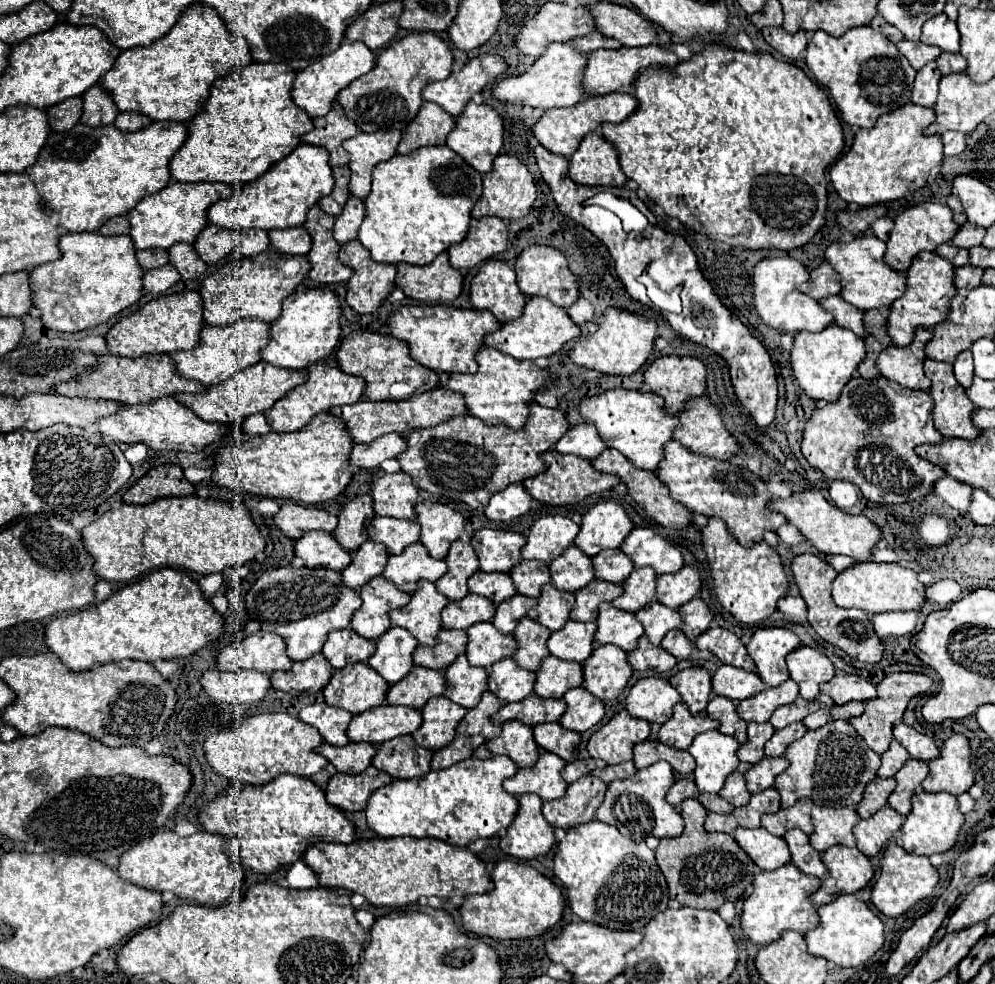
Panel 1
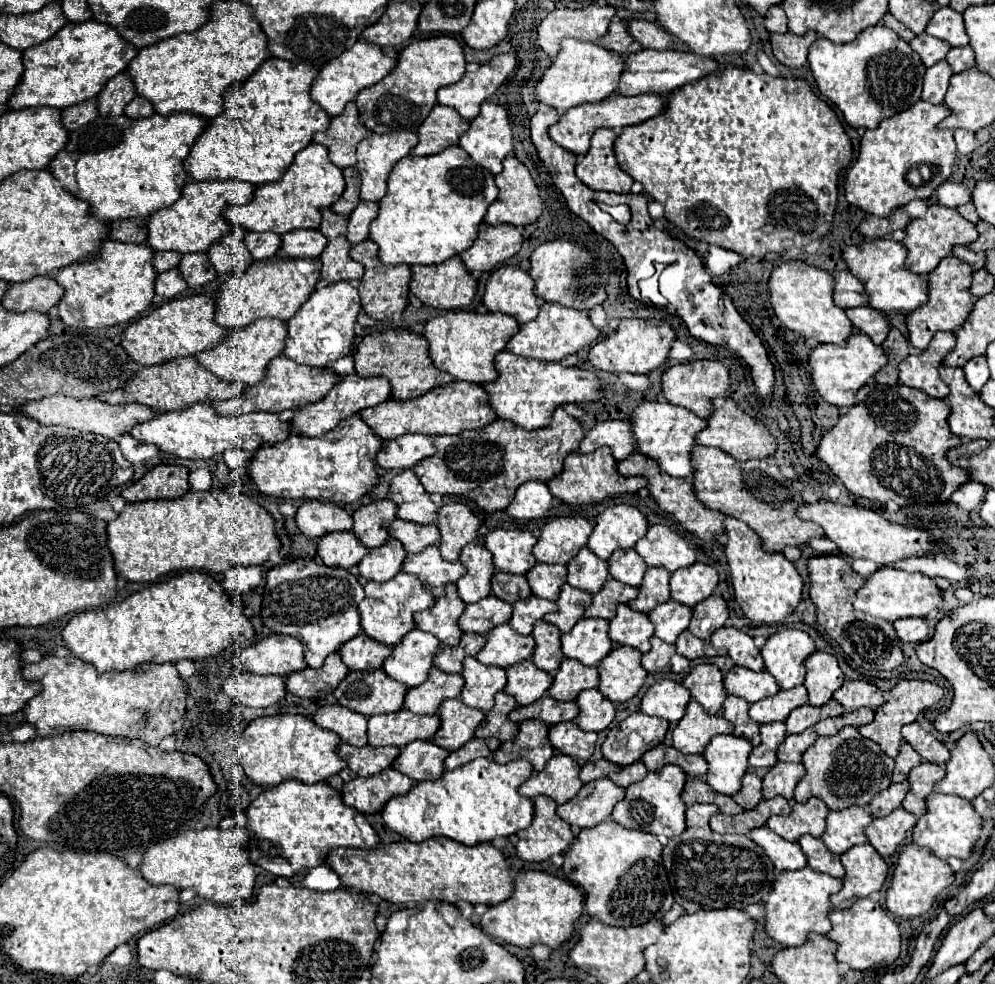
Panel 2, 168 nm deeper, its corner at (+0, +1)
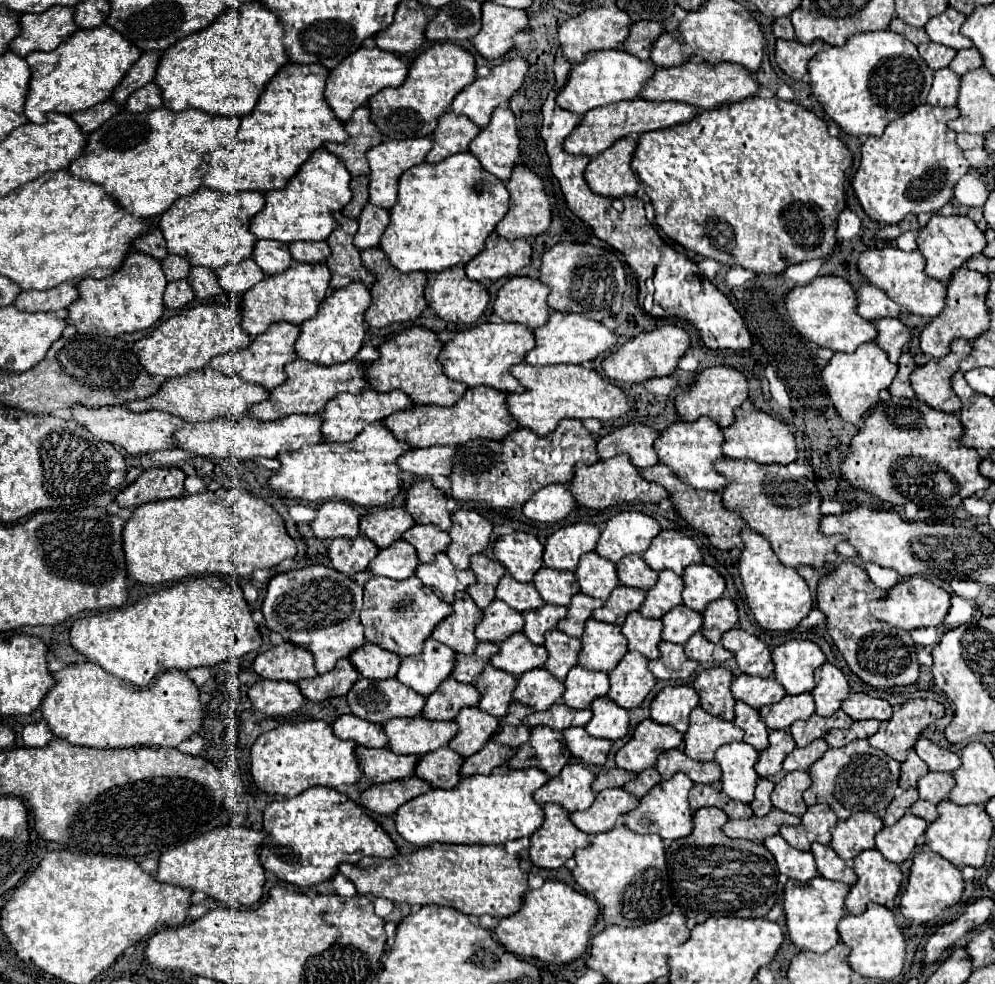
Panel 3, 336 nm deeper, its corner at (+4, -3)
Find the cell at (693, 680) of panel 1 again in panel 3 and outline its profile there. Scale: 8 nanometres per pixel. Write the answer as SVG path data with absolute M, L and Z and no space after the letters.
M716 666L702 670L692 684L700 696L700 706L722 720L734 720L734 696L730 692L730 682L732 674L726 668Z

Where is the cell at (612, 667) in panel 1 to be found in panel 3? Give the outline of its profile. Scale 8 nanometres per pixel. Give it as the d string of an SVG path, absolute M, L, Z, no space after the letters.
M628 652L608 674L608 678L608 698L626 710L638 708L656 684L654 674L648 670L648 658L644 658L638 652Z

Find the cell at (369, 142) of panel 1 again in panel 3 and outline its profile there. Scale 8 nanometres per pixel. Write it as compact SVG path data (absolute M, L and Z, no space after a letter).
M404 138L404 140L384 140L380 142L378 146L370 148L366 152L366 160L370 164L370 204L374 206L380 206L380 208L386 208L390 210L396 202L396 194L398 194L398 178L402 176L404 170L416 166L416 164L422 164L424 162L424 156L426 152L432 148L432 140L430 138Z

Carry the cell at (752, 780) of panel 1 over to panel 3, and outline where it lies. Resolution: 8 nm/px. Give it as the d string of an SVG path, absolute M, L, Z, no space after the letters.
M788 772L772 792L772 806L784 812L802 816L806 812L806 804L802 800L802 792L810 786L808 772Z

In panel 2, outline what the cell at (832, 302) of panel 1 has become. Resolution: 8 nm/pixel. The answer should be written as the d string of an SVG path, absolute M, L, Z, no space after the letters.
M848 308L846 314L850 316L854 328L862 334L868 334L874 344L882 344L890 332L890 322L888 318L874 308Z

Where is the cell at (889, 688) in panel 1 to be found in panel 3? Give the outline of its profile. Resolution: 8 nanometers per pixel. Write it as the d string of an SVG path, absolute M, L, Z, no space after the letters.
M916 698L906 700L904 704L898 704L892 710L892 718L880 722L878 732L870 736L868 742L874 748L886 752L896 762L902 762L920 732L930 722L944 716L944 706L930 698Z

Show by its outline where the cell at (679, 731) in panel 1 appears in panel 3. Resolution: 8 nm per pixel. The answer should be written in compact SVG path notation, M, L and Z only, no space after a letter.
M700 706L690 712L690 726L684 734L684 754L698 762L714 760L714 752L722 744L742 740L744 732L732 722L720 720Z

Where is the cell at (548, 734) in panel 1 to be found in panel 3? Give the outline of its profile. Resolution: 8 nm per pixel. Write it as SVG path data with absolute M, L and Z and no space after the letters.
M566 728L562 730L562 738L574 758L582 760L584 764L594 764L594 766L606 762L606 754L612 746L610 740L594 738L584 728Z

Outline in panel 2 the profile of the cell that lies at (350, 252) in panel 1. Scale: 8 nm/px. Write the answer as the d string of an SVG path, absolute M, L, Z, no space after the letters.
M364 240L362 244L352 246L350 250L352 260L364 264L366 272L360 284L360 300L362 300L362 308L364 312L374 318L374 320L384 320L396 312L404 312L404 308L408 306L408 294L410 294L410 266L386 266L378 260L378 244L374 244L372 240Z

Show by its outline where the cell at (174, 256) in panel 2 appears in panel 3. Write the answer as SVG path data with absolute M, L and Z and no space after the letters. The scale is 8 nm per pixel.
M170 254L160 264L162 264L162 270L166 274L166 280L182 280L190 272L190 264L182 256Z

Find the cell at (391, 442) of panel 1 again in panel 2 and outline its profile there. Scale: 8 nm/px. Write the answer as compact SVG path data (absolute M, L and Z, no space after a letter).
M414 434L402 436L400 440L388 440L382 446L382 452L376 456L378 466L386 470L406 470L418 466L424 458L436 454L436 446L430 436Z

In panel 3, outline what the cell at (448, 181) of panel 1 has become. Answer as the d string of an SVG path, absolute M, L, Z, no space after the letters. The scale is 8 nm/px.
M470 152L448 156L438 164L424 162L400 176L398 200L390 208L390 224L380 248L400 272L442 272L474 258L508 206L506 184L488 174Z

